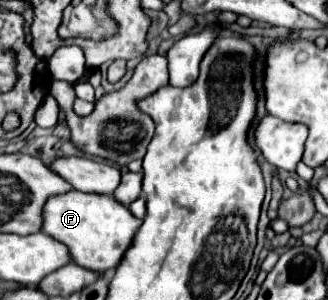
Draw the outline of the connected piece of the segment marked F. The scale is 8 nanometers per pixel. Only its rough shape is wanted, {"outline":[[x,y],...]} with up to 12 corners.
{"outline":[[70,190],[42,230],[76,264],[110,272],[142,220],[114,196]]}

